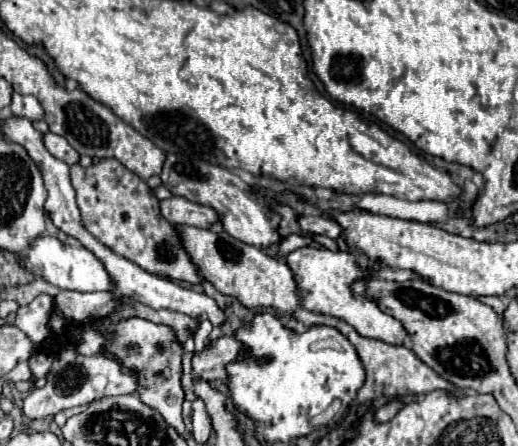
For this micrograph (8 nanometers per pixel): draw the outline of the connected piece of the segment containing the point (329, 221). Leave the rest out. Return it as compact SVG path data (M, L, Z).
M317 214L317 216L301 216L299 218L299 224L301 224L301 230L303 232L311 232L311 234L325 234L329 238L339 238L341 236L341 226L331 218L331 216L325 216L325 214Z

